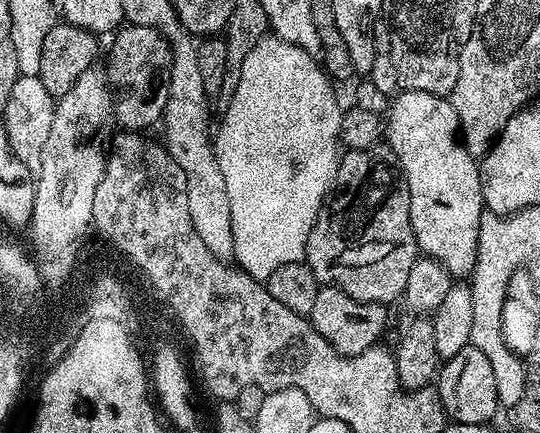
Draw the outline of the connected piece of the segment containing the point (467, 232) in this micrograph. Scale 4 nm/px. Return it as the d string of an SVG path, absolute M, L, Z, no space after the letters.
M403 90L394 95L393 101L389 106L389 113L385 118L385 142L391 147L393 153L397 156L399 166L403 169L403 178L407 181L409 188L409 216L413 224L413 232L415 233L415 243L419 245L420 251L426 257L437 260L451 273L452 279L467 280L470 279L471 273L475 270L475 261L477 260L477 236L479 235L479 221L485 213L483 205L483 185L479 179L480 163L471 157L461 141L459 133L459 121L457 120L457 112L453 108L453 104L444 95L430 94L429 92L413 92L412 90Z

